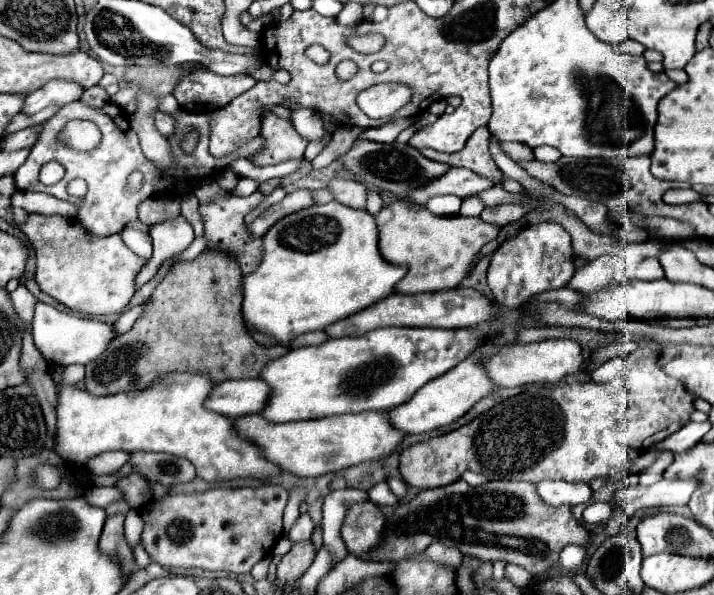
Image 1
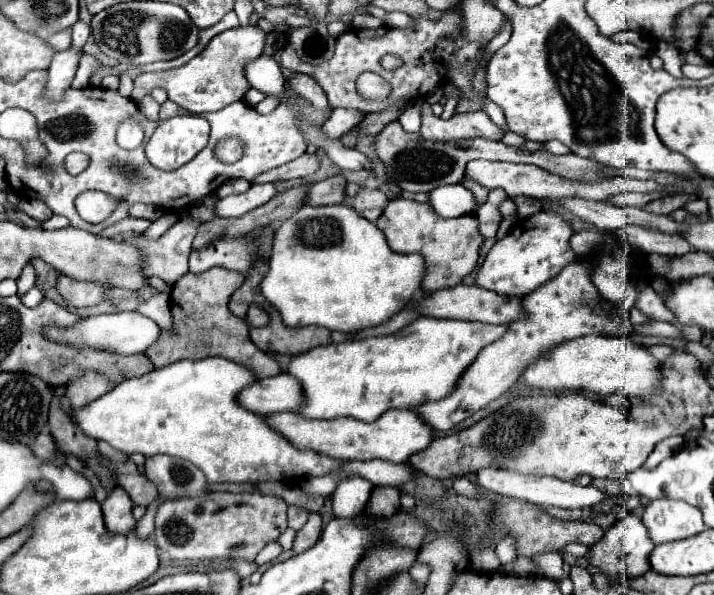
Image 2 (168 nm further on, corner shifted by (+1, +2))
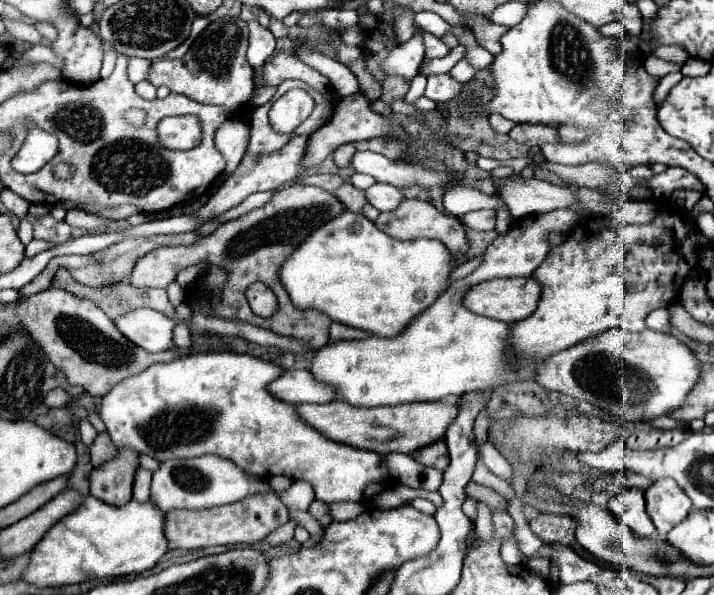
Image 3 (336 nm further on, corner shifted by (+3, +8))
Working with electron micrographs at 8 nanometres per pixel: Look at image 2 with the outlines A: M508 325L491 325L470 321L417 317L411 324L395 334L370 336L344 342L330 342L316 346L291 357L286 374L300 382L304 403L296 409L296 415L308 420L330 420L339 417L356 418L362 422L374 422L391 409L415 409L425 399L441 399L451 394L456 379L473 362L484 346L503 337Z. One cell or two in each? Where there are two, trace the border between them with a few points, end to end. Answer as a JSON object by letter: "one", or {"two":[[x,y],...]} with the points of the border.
{"A":"one"}

